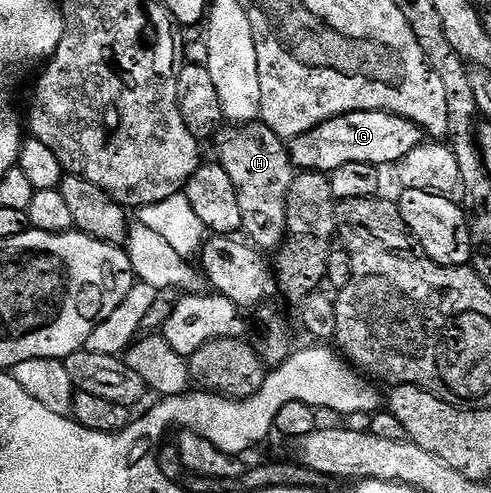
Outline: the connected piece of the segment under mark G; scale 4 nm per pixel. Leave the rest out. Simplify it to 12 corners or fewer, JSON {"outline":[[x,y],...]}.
{"outline":[[345,112],[289,141],[295,169],[397,165],[422,129],[391,112]]}

